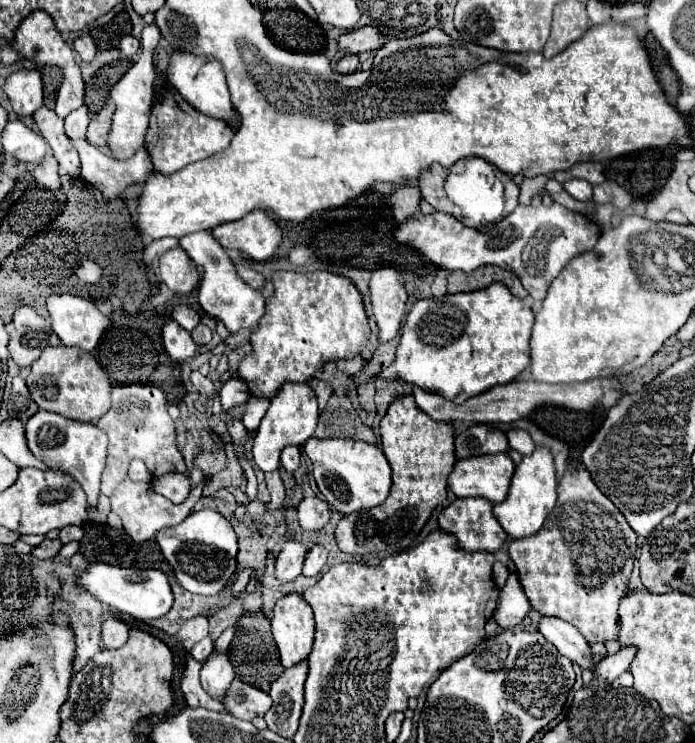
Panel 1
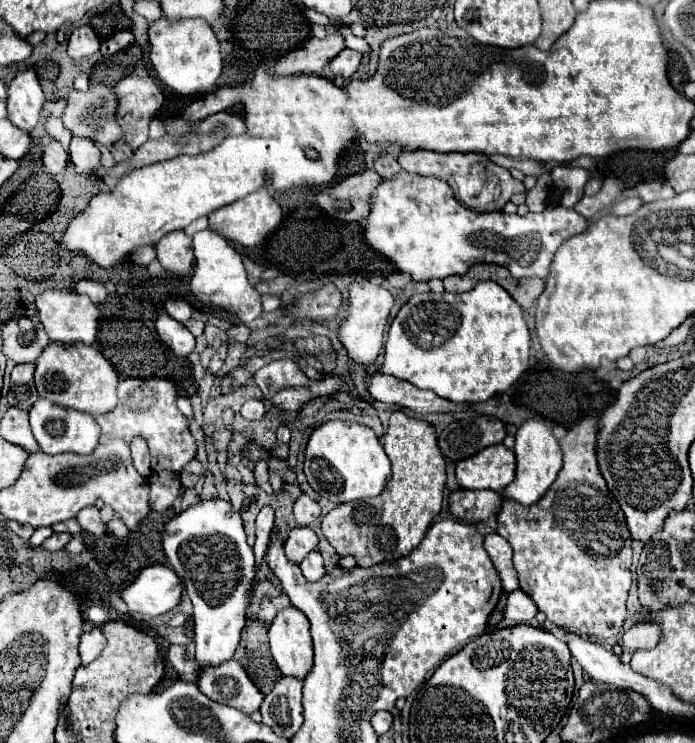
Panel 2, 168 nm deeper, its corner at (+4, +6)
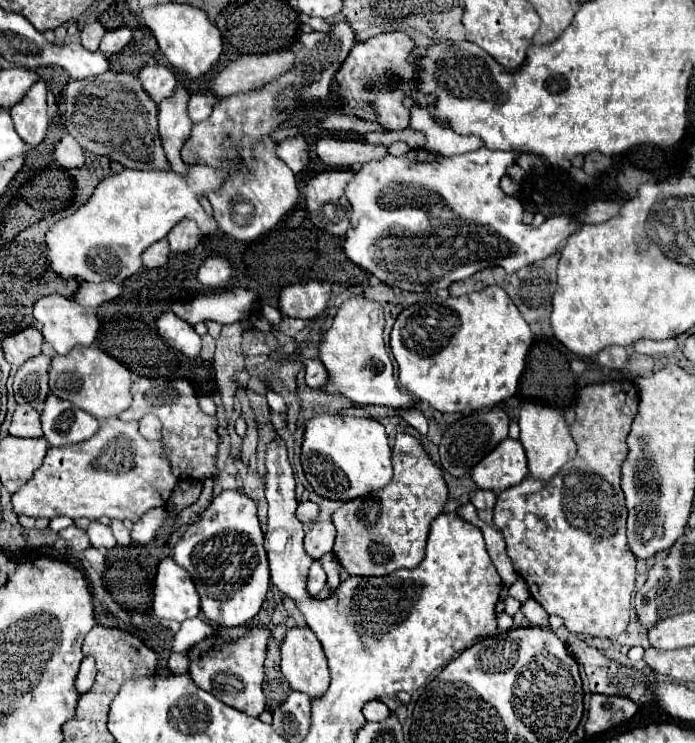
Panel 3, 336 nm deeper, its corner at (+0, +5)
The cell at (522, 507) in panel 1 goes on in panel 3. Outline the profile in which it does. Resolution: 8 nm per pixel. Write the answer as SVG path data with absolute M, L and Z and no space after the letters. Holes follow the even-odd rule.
M526 402L522 406L518 424L520 424L520 442L522 442L522 446L526 450L526 458L528 458L530 478L536 478L540 482L548 482L560 472L560 468L566 462L570 462L576 456L576 444L570 436L570 430L564 422L564 415L561 410Z

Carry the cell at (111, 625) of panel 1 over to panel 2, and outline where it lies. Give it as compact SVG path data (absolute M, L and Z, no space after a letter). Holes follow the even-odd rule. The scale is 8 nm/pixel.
M92 627L92 629L84 631L82 639L80 639L82 665L88 665L90 661L94 661L100 655L100 651L104 649L104 645L106 645L106 639L102 637L100 627Z

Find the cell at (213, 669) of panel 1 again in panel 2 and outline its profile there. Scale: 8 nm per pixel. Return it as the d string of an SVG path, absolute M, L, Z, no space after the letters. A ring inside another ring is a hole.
M224 499L198 501L166 525L162 545L172 569L184 579L194 605L192 619L196 623L194 643L198 665L208 667L232 659L240 631L248 619L246 611L254 603L252 589L256 583L256 559L244 533L242 515Z

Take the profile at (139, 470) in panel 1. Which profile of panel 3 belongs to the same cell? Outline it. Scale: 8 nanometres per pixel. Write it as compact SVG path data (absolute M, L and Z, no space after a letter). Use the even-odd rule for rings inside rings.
M146 414L146 418L142 418L142 422L140 422L140 434L148 442L160 440L160 422L158 422L158 418L154 418L154 414Z

